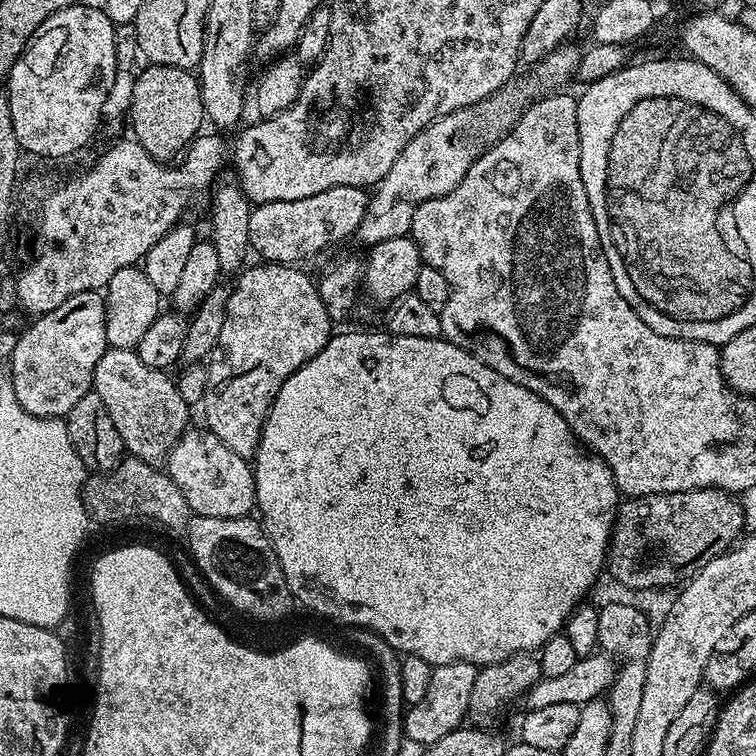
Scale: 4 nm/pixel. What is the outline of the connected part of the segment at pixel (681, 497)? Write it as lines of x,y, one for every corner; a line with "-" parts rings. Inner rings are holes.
695,488
689,492
663,492
662,494
650,494
649,496
634,496
625,499
617,507
616,523
612,526
612,538
608,541
606,572
607,575
612,575
622,587
637,588
640,592
646,591
647,588
668,588
671,584
680,586
691,580
700,571
702,566
706,566
706,562
710,562
716,556
720,556
723,552
733,547
741,539
745,528
743,503
733,493
724,492
720,488

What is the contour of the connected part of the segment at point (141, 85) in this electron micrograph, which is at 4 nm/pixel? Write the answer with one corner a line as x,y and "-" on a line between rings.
148,64
145,69
130,84
132,101
128,104
128,120
132,123
131,135
155,160
172,162
201,135
203,128
200,127
206,124
200,81
186,68

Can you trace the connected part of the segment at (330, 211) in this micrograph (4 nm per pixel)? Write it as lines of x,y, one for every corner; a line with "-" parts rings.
334,186
310,198
294,198
266,202
253,207
250,214
250,238
248,247
256,252
261,261
270,264
295,265
303,256
320,252
331,240
344,240
355,237
358,222
368,209
370,196
365,189
354,186

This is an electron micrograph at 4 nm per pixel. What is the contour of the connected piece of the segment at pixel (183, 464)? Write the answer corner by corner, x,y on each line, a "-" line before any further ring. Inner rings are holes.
193,427
185,432
183,438
172,448
172,453
169,454
166,461
168,476
174,482
174,486
178,486
178,490
182,490
182,498
186,498
189,513
206,518
252,516
256,508
256,483
252,473
253,465
245,457
234,454
234,450
230,450
230,446
223,444
215,434
208,431
207,427
199,427

